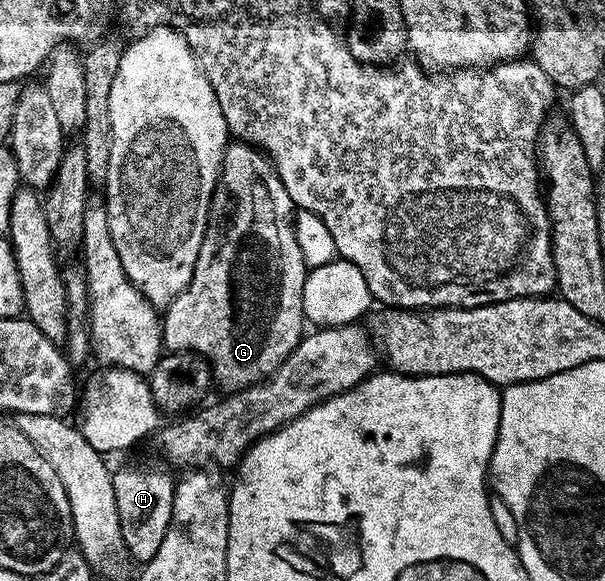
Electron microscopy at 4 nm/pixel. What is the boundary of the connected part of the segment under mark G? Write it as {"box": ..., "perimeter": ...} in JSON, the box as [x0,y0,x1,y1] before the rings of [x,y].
{"box":[162,142,306,394],"perimeter":[[[243,142],[229,143],[224,152],[224,165],[220,167],[220,179],[216,182],[216,189],[212,195],[212,206],[208,209],[208,221],[202,238],[202,246],[198,250],[196,269],[190,282],[175,298],[169,302],[168,307],[162,312],[162,331],[164,334],[164,348],[168,352],[196,352],[208,362],[212,369],[212,378],[215,387],[225,388],[225,393],[231,394],[248,388],[251,384],[258,384],[261,380],[268,379],[279,370],[286,357],[299,346],[306,335],[306,321],[304,307],[302,306],[302,290],[306,265],[302,258],[302,250],[298,250],[296,230],[294,227],[294,205],[290,194],[286,194],[286,186],[282,186],[282,178],[278,178],[272,161],[264,155],[263,151],[253,148]]]}

